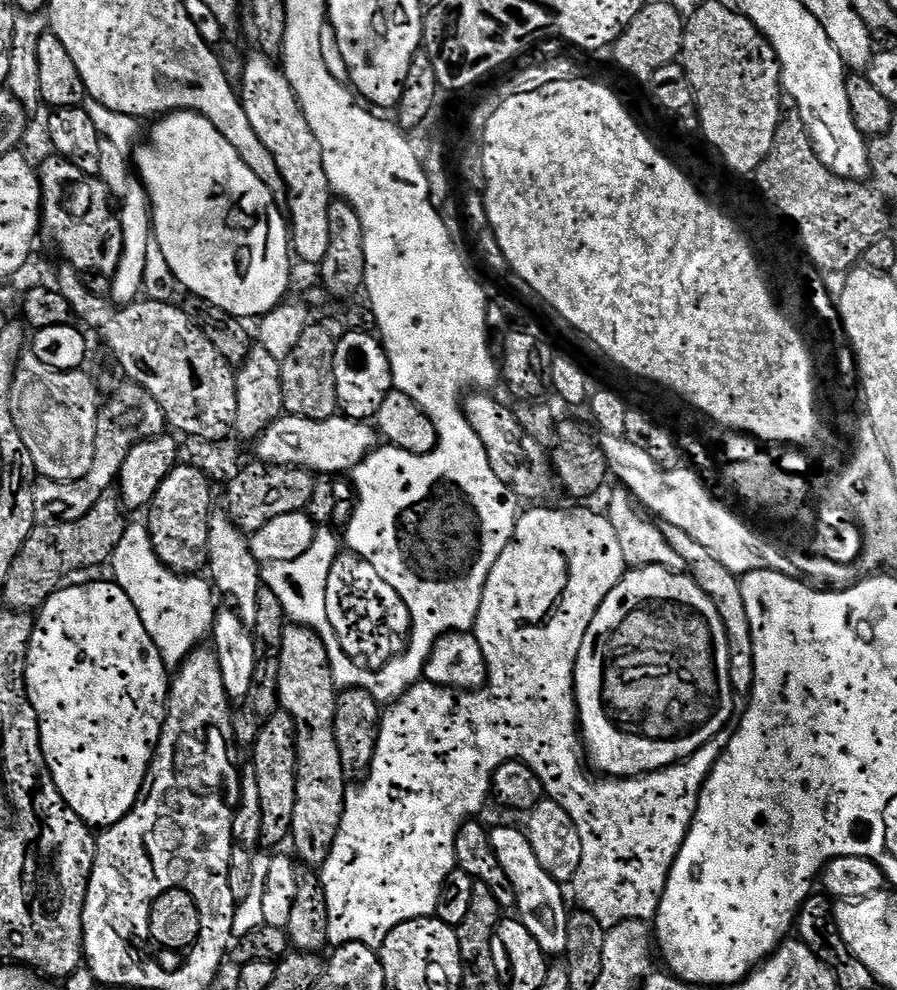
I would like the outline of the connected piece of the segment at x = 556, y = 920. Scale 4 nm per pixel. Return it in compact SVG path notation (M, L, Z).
M520 828L491 829L494 854L498 854L498 862L502 862L502 870L506 870L506 878L510 878L510 886L514 886L518 918L538 938L538 946L549 958L560 958L566 950L566 926L570 905L564 901L565 889L546 870L542 870L542 862L534 854L534 846L530 846L528 833Z

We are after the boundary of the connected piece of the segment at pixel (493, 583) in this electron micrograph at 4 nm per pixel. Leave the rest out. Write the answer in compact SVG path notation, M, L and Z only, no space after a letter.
M532 506L529 507L532 508L529 512L521 511L519 513L512 540L506 546L506 550L502 550L498 562L494 562L494 570L490 570L490 578L486 580L486 590L482 592L482 606L478 608L474 635L478 638L478 646L482 646L482 654L486 654L487 684L479 690L457 690L419 682L387 705L380 721L380 737L378 746L374 750L374 762L366 773L366 778L357 783L361 784L357 788L352 786L347 789L341 826L334 839L332 852L318 872L330 914L329 945L365 944L378 950L386 942L386 938L390 934L390 930L394 930L394 926L407 920L420 920L424 916L435 917L442 882L446 882L448 875L458 867L456 862L458 830L468 820L481 815L479 812L483 810L484 803L492 796L494 770L498 770L498 766L502 766L502 762L507 760L526 762L526 766L530 766L530 770L534 770L534 774L538 774L544 787L545 797L558 802L558 806L562 806L562 810L566 810L566 814L570 814L574 826L578 826L578 836L582 838L582 862L578 866L578 874L570 882L570 888L576 891L576 900L580 903L577 905L583 911L594 914L594 918L598 918L598 922L606 930L627 920L655 921L656 911L662 902L662 894L666 890L668 875L678 858L678 850L682 850L682 842L694 822L702 786L708 781L710 770L718 762L722 750L726 750L730 738L737 732L744 717L746 698L738 694L733 695L732 712L726 726L714 738L710 738L710 742L703 744L697 752L690 754L685 760L680 760L657 772L647 772L644 776L601 778L599 775L593 774L586 763L586 749L580 730L580 717L576 711L576 659L582 650L582 638L586 638L586 630L590 630L590 622L594 622L594 614L598 614L598 606L602 606L606 594L610 594L610 590L614 590L614 586L618 586L618 582L624 577L626 565L622 558L622 546L618 542L618 534L614 530L614 526L610 526L607 515L603 511L563 512L560 508L552 507L556 506Z

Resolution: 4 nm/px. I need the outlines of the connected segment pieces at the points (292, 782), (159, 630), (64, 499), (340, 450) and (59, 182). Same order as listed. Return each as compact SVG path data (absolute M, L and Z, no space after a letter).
M277 710L262 726L262 734L250 745L252 760L250 767L258 778L258 794L262 797L262 834L261 845L268 850L276 850L283 840L292 834L294 822L294 804L296 800L296 771L298 754L296 753L296 722L286 711Z
M129 523L122 534L122 542L114 550L110 561L111 579L134 602L138 618L144 620L146 634L158 646L158 654L165 668L179 669L194 649L201 647L211 637L218 611L217 593L203 575L181 576L172 572L156 556L147 523Z
M124 382L121 388L112 392L112 397L103 401L98 426L96 427L96 442L102 442L104 448L96 448L96 457L86 470L86 474L77 480L46 480L37 479L34 490L34 510L37 521L51 522L54 520L73 520L82 518L106 490L117 483L122 462L126 462L126 454L138 446L143 440L153 440L166 432L166 421L163 410L140 384Z
M284 414L255 441L256 452L266 464L285 464L287 468L306 468L316 474L351 473L352 469L373 451L378 444L378 433L371 423L349 420L337 414L325 420L311 420Z
M49 154L38 164L40 178L40 222L43 235L52 239L52 244L64 255L63 259L71 264L77 272L87 274L96 272L99 276L111 277L118 268L122 256L122 226L119 215L114 211L114 196L109 192L99 176L91 176L69 160Z

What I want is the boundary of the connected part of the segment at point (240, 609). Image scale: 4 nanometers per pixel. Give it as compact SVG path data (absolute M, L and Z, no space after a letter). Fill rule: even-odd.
M213 511L208 535L208 567L211 583L221 597L229 596L231 607L243 618L244 623L256 623L258 610L258 590L261 583L261 563L254 558L249 537L228 517L227 511Z

